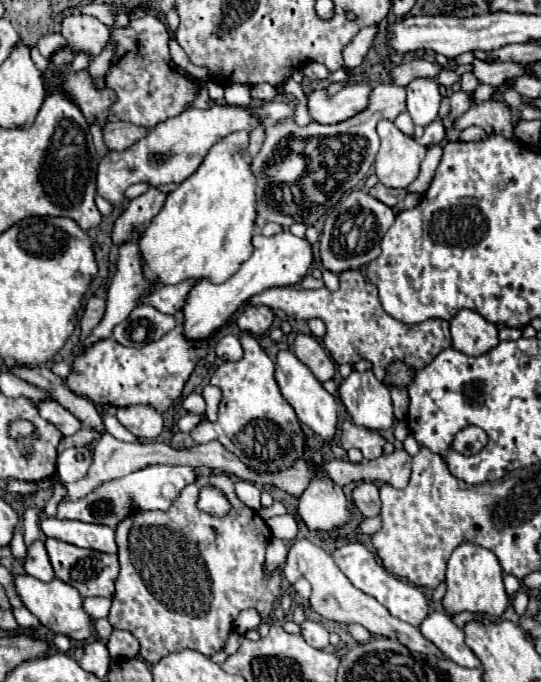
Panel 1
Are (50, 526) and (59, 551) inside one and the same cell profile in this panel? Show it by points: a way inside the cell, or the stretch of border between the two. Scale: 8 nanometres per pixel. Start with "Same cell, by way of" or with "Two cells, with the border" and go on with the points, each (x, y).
Two cells, with the border (47, 537), (56, 538), (56, 540), (68, 542), (68, 544), (74, 544), (74, 546), (79, 546), (80, 548), (97, 550), (104, 554), (117, 554)

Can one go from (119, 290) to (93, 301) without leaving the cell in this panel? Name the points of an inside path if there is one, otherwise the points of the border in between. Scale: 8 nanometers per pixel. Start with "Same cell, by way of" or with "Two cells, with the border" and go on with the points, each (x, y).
Two cells, with the border (82, 340), (88, 337), (89, 333), (92, 333), (92, 330), (104, 318), (107, 306), (105, 296)

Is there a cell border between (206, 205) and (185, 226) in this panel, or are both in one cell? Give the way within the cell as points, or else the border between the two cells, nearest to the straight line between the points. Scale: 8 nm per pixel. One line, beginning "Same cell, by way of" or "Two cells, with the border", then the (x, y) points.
Same cell, by way of (189, 231)

